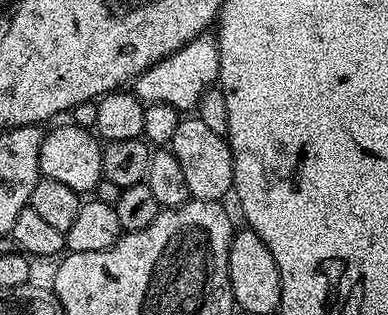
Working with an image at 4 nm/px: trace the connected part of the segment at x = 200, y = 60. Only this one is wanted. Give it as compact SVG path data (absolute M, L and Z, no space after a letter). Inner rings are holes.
M205 32L190 40L178 52L166 56L134 80L134 93L141 102L170 104L181 112L192 112L199 107L200 98L217 85L220 77L220 53L215 33Z

